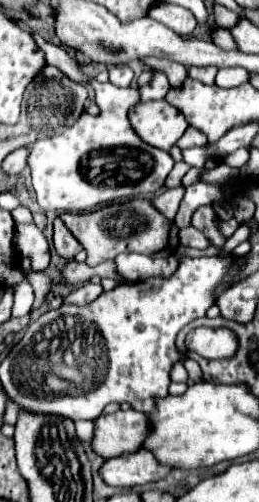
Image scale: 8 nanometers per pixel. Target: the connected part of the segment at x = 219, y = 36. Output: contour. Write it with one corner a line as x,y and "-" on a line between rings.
220,28
212,35
212,41
217,43
219,47
229,51
231,49
238,49
233,37
231,36
229,30
225,28

